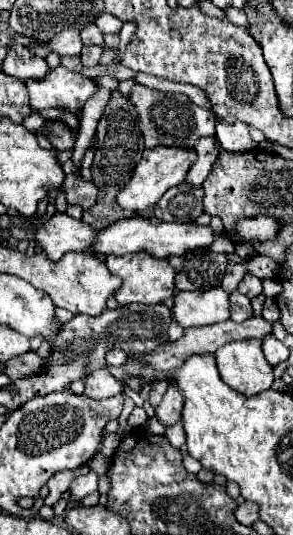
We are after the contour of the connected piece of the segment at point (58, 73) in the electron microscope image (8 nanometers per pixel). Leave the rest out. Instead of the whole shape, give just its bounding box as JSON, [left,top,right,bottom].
[26,66,98,114]

